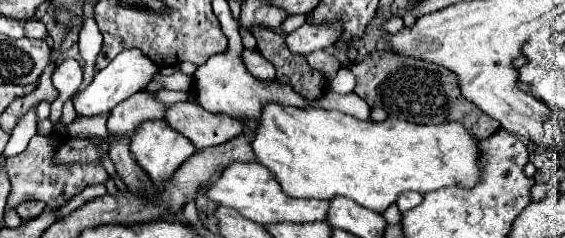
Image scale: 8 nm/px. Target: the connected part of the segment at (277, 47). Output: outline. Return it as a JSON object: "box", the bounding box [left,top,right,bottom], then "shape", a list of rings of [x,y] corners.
{"box":[252,27,326,99],"shape":[[[264,27],[252,29],[252,35],[258,41],[258,51],[276,67],[276,81],[284,85],[292,85],[296,93],[306,99],[318,99],[324,93],[326,81],[320,73],[312,71],[308,61],[300,55],[292,55],[292,51],[284,43],[282,33],[274,33]]]}

